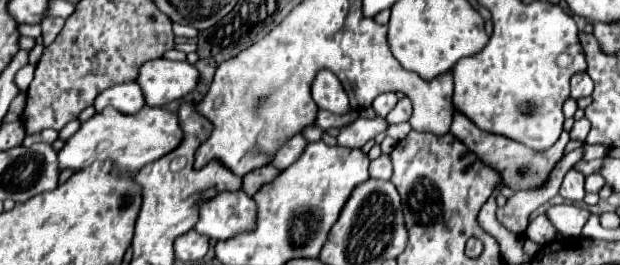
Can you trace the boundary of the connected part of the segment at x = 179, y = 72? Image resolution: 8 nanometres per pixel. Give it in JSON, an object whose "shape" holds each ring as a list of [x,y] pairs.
{"shape":[[[153,60],[141,66],[137,84],[141,86],[149,106],[165,106],[187,96],[199,82],[199,70],[189,62]]]}

